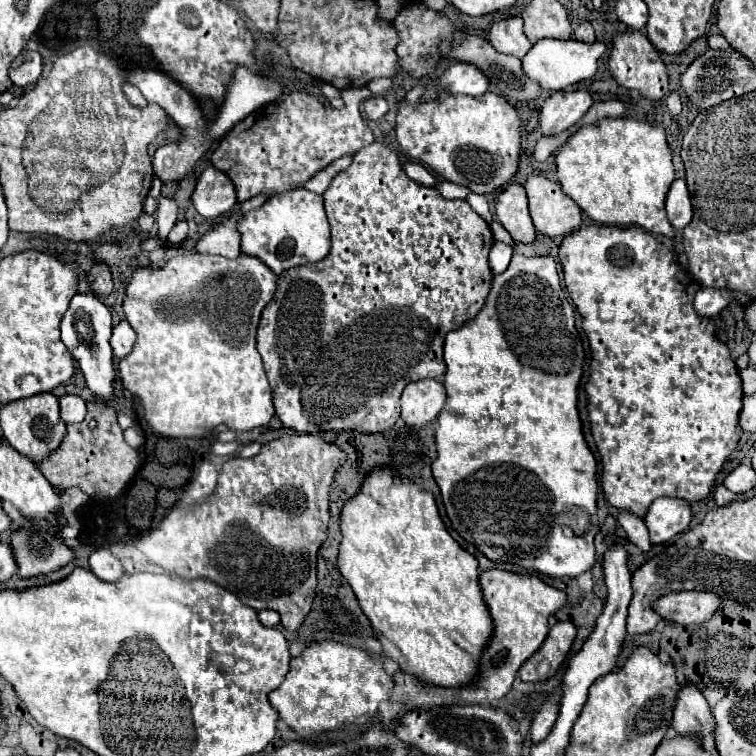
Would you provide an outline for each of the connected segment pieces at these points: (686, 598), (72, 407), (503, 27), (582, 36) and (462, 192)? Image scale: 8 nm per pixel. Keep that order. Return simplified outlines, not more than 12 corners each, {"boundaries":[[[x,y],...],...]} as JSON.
{"boundaries":[[[670,592],[654,612],[676,624],[706,622],[720,608],[712,592]],[[80,396],[60,398],[60,418],[82,422],[86,404]],[[520,16],[496,22],[488,40],[498,52],[524,58],[532,48]],[[580,22],[574,38],[580,42],[596,42],[590,22]],[[448,180],[434,186],[448,200],[464,200],[470,190]]]}

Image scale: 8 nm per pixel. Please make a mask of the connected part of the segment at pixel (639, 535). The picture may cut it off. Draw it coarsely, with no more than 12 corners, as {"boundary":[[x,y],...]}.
{"boundary":[[620,512],[618,522],[634,546],[652,548],[646,524],[630,512]]}

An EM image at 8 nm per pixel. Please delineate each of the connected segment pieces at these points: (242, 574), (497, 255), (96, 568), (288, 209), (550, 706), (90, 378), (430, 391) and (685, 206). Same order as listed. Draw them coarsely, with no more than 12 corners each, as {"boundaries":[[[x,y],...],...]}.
{"boundaries":[[[286,434],[134,540],[302,626],[346,454]],[[494,242],[488,256],[492,274],[502,274],[512,246]],[[108,548],[90,556],[90,570],[104,582],[116,582],[124,568]],[[272,196],[238,222],[240,250],[276,276],[330,250],[322,198]],[[550,698],[542,702],[532,722],[532,742],[550,734],[558,704]],[[76,294],[62,342],[92,394],[114,400],[112,320],[96,294]],[[410,382],[400,398],[402,420],[424,426],[438,416],[442,382]],[[674,180],[666,196],[668,220],[682,230],[692,220],[686,180]]]}

